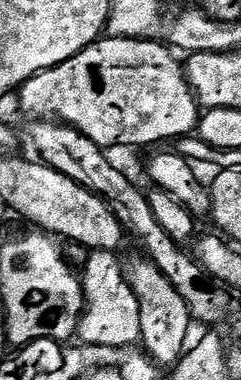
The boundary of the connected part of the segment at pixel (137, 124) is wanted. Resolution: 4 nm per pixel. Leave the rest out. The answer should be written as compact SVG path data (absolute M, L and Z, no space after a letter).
M104 36L99 41L89 44L89 48L85 48L81 52L77 52L77 56L73 56L69 60L65 60L61 64L57 64L53 68L49 68L45 72L41 72L37 76L33 76L19 87L17 97L19 97L19 106L30 117L35 120L58 120L67 126L72 126L77 132L83 133L97 146L110 148L110 146L151 146L154 142L163 142L159 144L167 144L172 140L188 137L198 127L201 117L201 107L195 101L195 93L189 88L187 83L187 75L185 66L182 61L178 62L174 58L176 55L164 43L146 38L112 38Z

